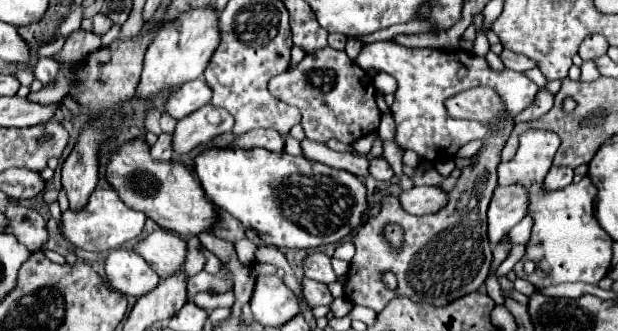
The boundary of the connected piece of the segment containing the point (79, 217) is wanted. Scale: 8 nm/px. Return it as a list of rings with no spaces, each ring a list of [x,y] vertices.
[[[113,189],[93,191],[93,195],[89,197],[89,203],[85,205],[85,209],[81,213],[67,211],[67,213],[61,215],[61,219],[63,219],[61,233],[65,235],[65,239],[71,241],[75,247],[85,249],[85,251],[113,251],[113,249],[119,249],[127,241],[137,239],[143,231],[143,225],[145,225],[145,215],[141,211],[135,211],[135,209],[127,207]]]

